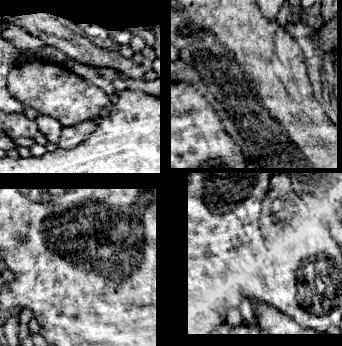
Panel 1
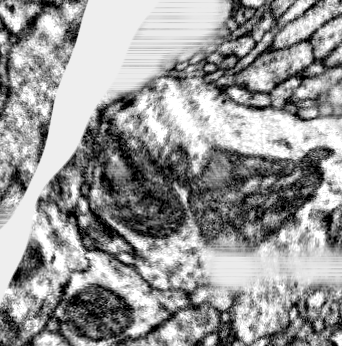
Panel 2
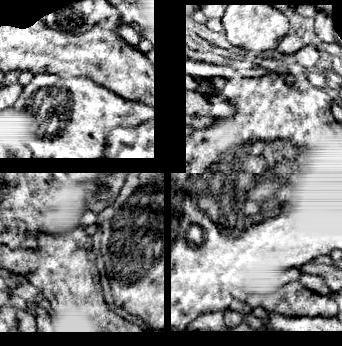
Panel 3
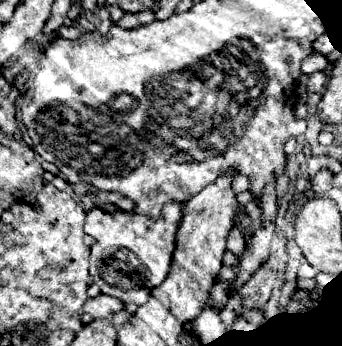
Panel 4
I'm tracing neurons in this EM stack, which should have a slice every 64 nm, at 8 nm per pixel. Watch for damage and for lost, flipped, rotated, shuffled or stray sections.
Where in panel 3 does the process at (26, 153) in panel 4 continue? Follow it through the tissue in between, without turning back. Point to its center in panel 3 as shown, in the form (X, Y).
(60, 267)

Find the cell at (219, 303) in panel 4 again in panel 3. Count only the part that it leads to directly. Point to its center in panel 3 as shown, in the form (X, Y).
(128, 33)

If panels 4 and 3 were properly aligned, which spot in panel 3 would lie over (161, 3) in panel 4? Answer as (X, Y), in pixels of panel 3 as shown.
(310, 276)

